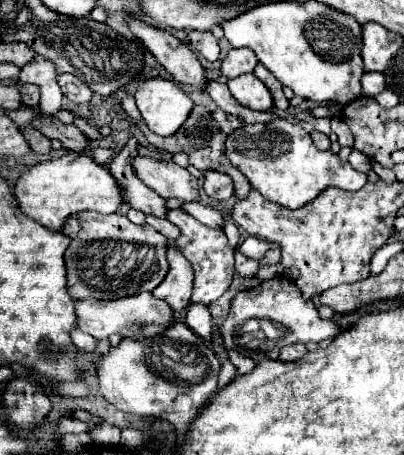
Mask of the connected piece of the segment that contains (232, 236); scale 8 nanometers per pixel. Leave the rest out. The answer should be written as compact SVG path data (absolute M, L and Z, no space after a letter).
M229 220L229 222L225 222L223 230L225 230L227 238L229 238L231 248L237 248L237 244L239 244L239 236L241 236L241 234L239 234L239 226L237 226L233 220Z

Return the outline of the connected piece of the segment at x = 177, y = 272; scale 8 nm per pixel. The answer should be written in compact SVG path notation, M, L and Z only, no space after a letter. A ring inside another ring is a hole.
M169 240L169 272L163 284L159 284L159 288L153 290L153 294L165 298L175 312L185 310L191 304L191 292L193 292L191 272L193 272L191 264L187 264L187 260L183 260L183 256L175 252L175 244L173 240Z

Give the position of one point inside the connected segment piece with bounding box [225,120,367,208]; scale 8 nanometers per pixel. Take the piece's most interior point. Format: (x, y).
(279, 159)

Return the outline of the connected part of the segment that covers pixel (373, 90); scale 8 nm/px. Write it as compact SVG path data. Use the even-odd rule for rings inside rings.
M365 72L361 77L362 96L367 98L375 98L377 94L381 94L383 90L387 90L387 82L385 76L379 72Z

